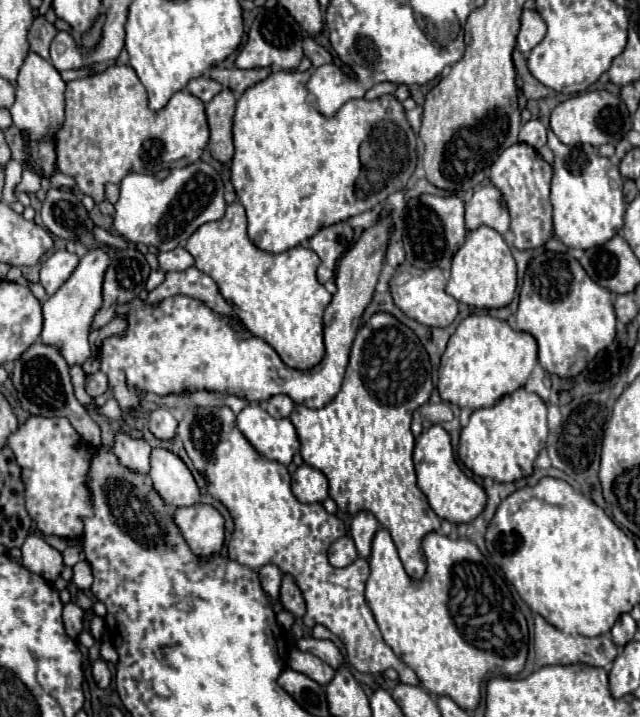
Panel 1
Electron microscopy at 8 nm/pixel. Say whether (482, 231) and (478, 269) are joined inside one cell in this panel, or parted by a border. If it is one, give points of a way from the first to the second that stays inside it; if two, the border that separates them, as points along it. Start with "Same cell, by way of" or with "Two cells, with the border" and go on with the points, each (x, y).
Same cell, by way of (468, 259)

